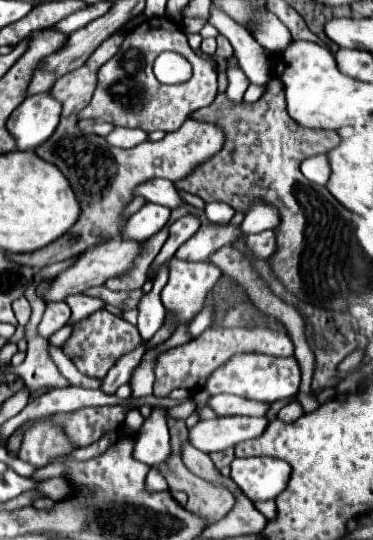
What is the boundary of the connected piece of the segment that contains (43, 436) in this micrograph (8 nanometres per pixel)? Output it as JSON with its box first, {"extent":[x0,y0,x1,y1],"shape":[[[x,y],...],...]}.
{"extent":[19,419,71,467],"shape":[[[39,419],[23,437],[23,445],[19,451],[19,459],[39,467],[47,463],[55,463],[57,457],[63,457],[71,451],[67,435],[61,427],[51,425],[45,419]]]}

